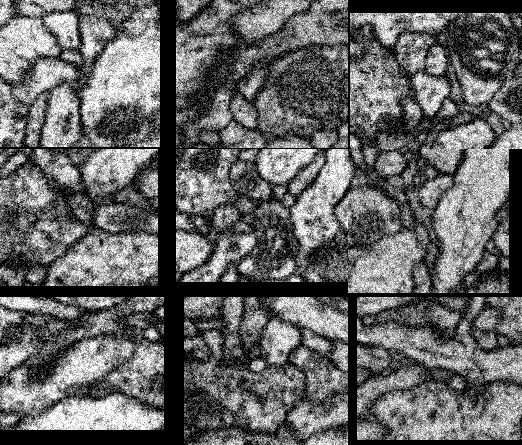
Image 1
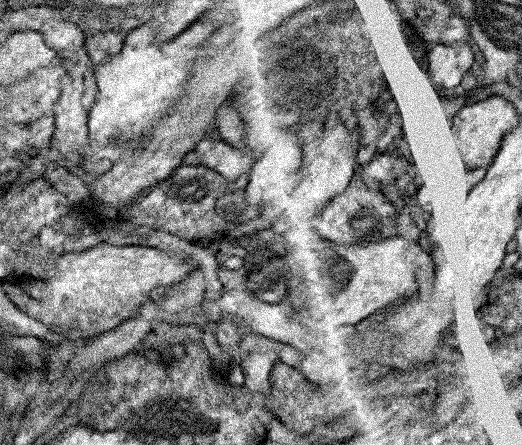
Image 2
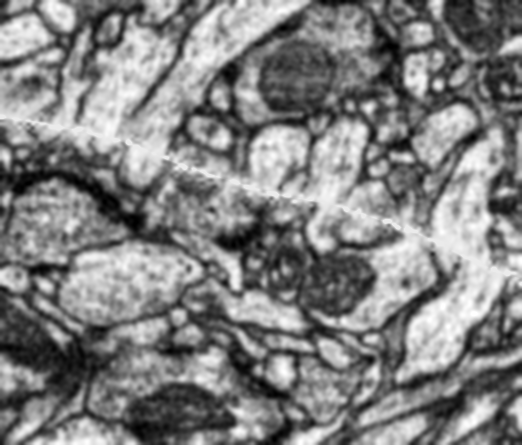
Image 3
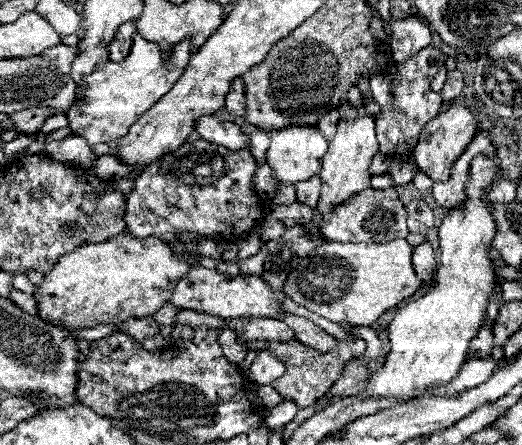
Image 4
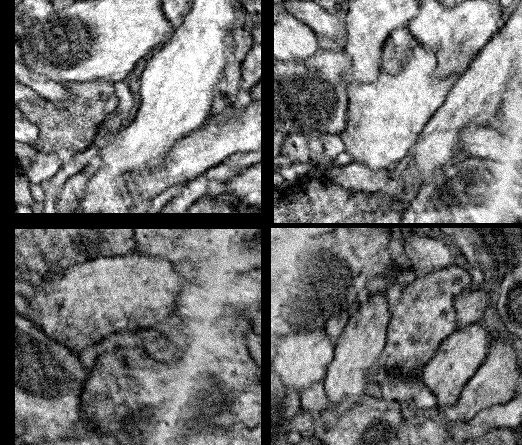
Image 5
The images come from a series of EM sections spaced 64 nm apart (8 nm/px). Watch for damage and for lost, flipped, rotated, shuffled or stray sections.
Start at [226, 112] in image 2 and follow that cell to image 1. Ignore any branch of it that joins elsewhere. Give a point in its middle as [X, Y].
[243, 111]

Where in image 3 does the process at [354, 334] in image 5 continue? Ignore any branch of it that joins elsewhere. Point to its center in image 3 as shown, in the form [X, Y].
[337, 164]

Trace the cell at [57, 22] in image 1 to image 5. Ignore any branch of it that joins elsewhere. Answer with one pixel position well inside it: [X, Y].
[311, 14]

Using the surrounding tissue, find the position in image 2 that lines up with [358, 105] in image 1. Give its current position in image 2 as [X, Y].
[348, 90]

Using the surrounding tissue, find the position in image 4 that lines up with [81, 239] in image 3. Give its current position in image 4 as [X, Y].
[71, 239]

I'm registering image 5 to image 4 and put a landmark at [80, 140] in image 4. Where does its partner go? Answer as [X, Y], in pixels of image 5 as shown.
[361, 166]

